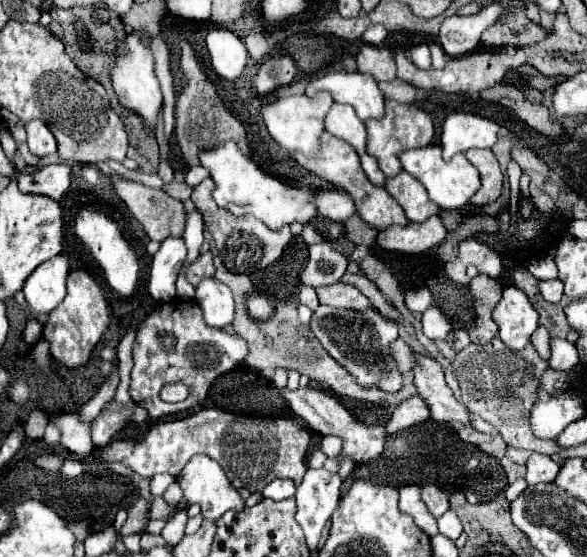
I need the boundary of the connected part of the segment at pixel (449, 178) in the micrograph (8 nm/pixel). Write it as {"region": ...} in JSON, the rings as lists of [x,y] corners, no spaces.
{"region":[[[427,145],[421,149],[411,149],[401,153],[399,157],[403,171],[413,175],[417,181],[423,183],[427,189],[429,197],[441,207],[441,209],[461,209],[463,205],[469,203],[469,199],[479,191],[481,181],[479,181],[479,171],[467,161],[463,153],[453,157],[449,163],[441,159],[441,147],[439,145]]]}

